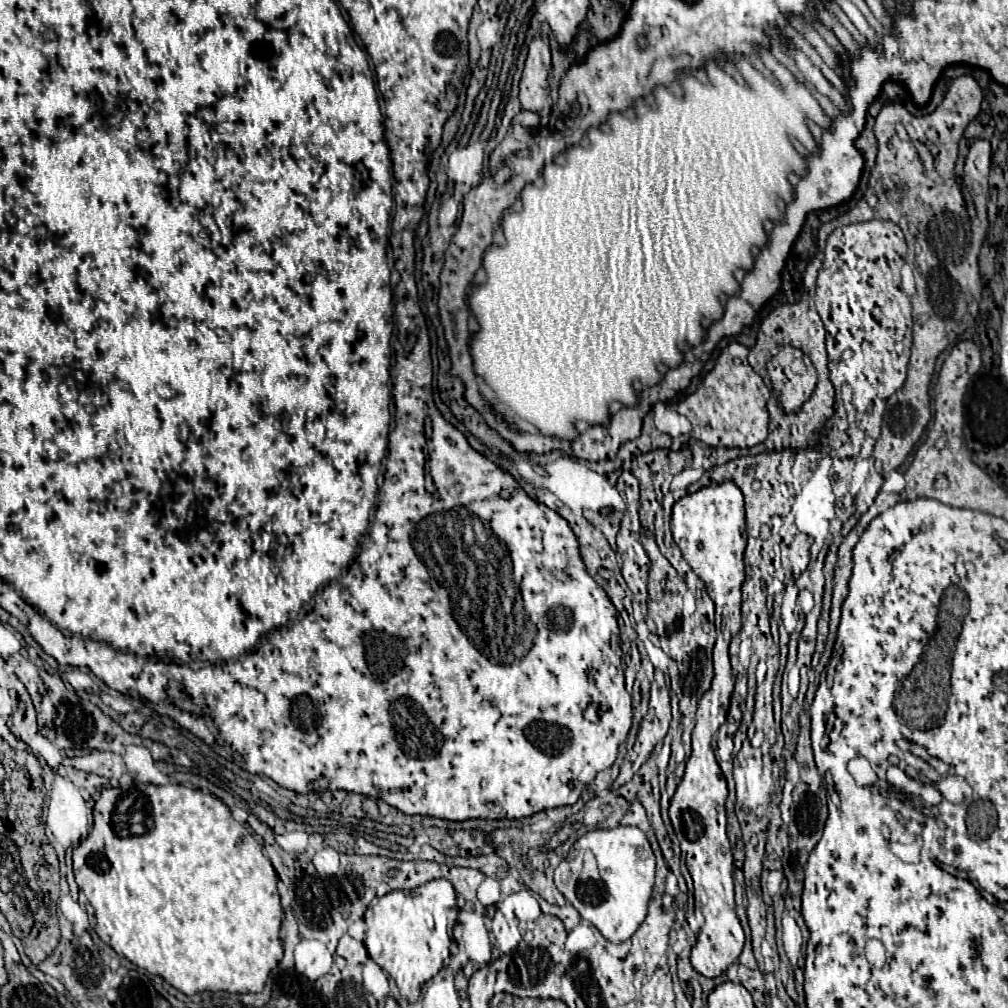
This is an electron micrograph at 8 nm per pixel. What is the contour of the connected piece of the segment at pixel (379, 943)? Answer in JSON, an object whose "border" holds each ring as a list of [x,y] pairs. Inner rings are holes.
{"border":[[[434,879],[426,885],[420,885],[410,891],[390,891],[384,897],[378,899],[376,905],[368,907],[364,919],[366,919],[366,937],[364,945],[368,949],[368,955],[396,981],[400,995],[408,1003],[416,1003],[422,991],[422,985],[430,981],[438,971],[444,967],[444,961],[450,957],[450,943],[452,943],[452,927],[458,917],[458,905],[456,905],[456,893],[448,879]]]}

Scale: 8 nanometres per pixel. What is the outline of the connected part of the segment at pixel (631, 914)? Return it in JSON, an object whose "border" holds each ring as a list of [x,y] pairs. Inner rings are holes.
{"border":[[[618,825],[614,829],[594,829],[576,839],[560,865],[554,869],[554,883],[558,891],[576,907],[576,911],[590,921],[610,943],[630,939],[648,913],[648,901],[654,887],[656,859],[646,835],[632,825]],[[592,851],[598,863],[600,879],[582,879],[584,853]]]}

